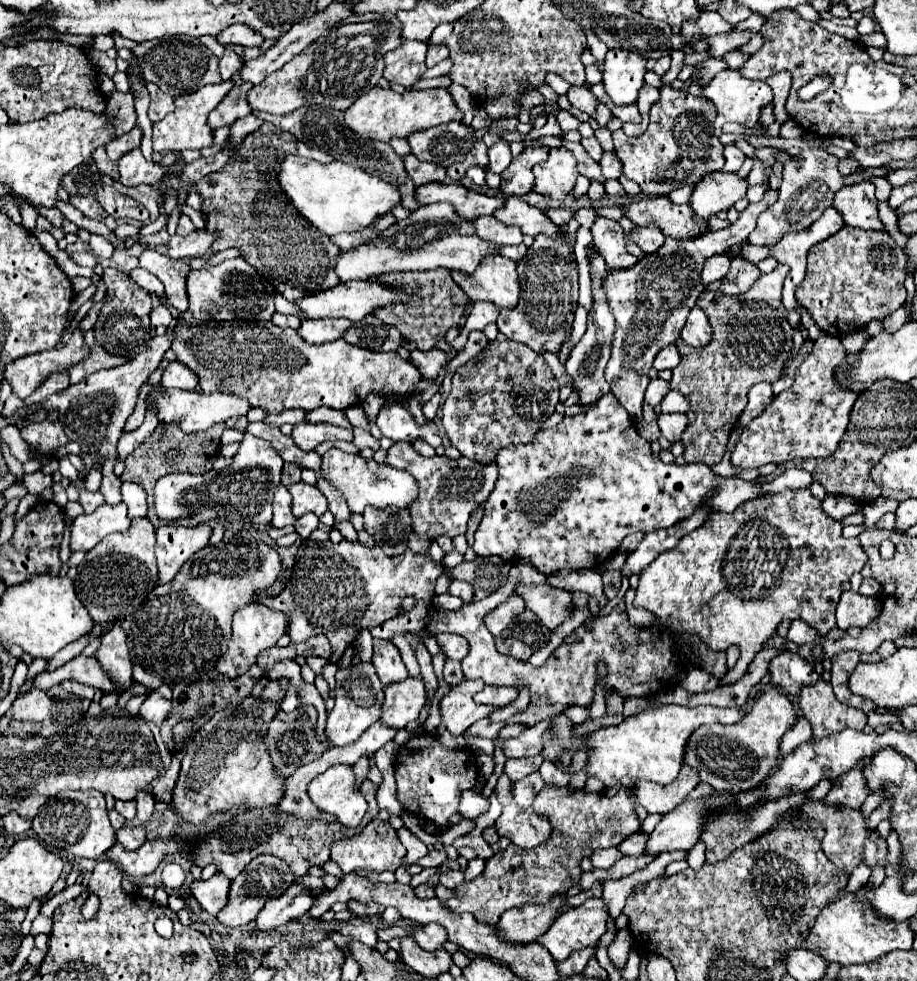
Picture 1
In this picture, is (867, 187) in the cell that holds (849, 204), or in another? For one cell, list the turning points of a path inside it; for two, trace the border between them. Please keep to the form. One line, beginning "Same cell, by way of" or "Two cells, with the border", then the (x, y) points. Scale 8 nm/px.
Same cell, by way of (861, 187)

